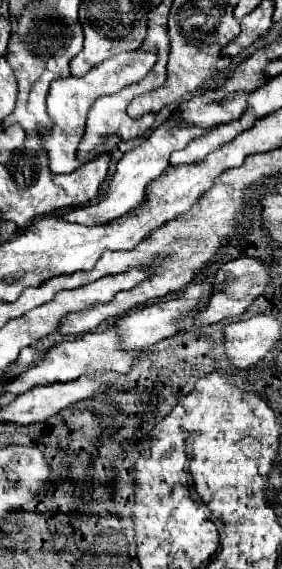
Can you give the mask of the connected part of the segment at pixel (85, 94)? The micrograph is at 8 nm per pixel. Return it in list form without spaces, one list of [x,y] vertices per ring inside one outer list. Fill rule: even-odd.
[[[138,49],[138,51],[114,55],[102,61],[98,67],[94,67],[94,71],[86,73],[84,77],[70,75],[66,79],[56,79],[50,85],[46,107],[54,127],[48,131],[46,149],[50,157],[50,169],[54,173],[72,173],[82,165],[78,163],[78,143],[82,139],[82,131],[86,129],[86,113],[92,107],[92,103],[106,93],[116,93],[130,83],[138,83],[140,79],[146,77],[146,73],[150,71],[150,67],[154,67],[154,63],[156,63],[154,49],[148,49],[148,51]]]

